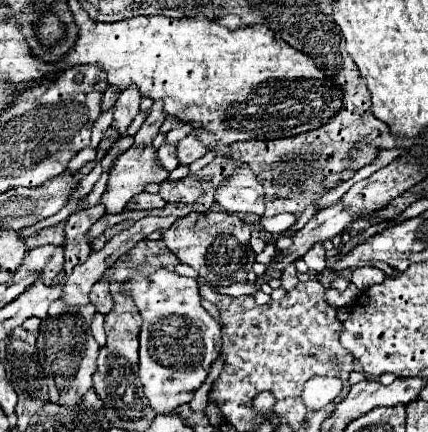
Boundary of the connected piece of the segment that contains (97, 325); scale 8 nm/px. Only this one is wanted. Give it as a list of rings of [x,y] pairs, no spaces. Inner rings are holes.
[[[98,312],[93,316],[91,332],[100,347],[106,345],[107,337],[104,330],[104,316],[102,314],[99,314]]]

